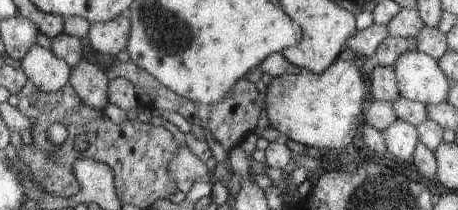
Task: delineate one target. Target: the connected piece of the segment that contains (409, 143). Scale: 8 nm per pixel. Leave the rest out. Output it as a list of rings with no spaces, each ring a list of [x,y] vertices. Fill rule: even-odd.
[[[397,119],[382,131],[386,147],[395,158],[411,162],[415,147],[420,141],[419,132],[412,123]]]

